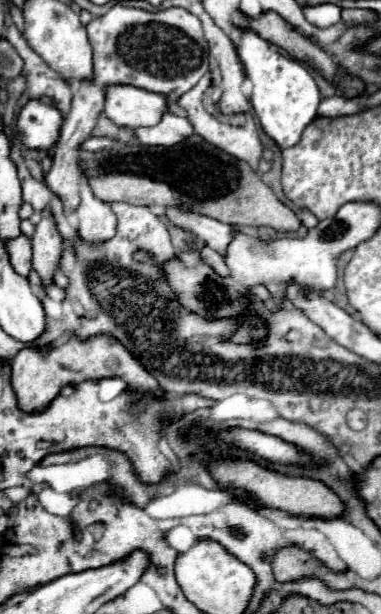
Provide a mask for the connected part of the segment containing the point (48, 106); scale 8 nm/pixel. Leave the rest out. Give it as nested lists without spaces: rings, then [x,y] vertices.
[[[50,97],[28,99],[16,119],[18,137],[30,151],[50,151],[56,147],[62,125],[64,115]]]

